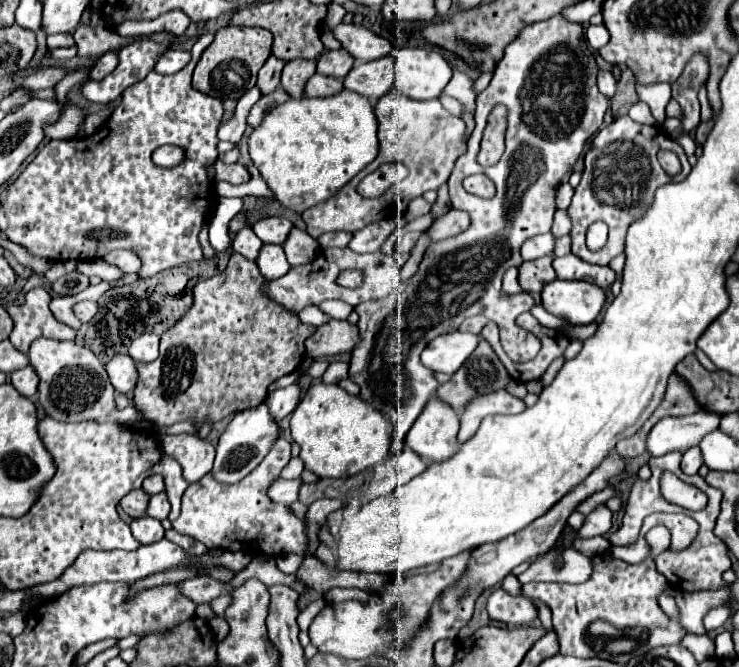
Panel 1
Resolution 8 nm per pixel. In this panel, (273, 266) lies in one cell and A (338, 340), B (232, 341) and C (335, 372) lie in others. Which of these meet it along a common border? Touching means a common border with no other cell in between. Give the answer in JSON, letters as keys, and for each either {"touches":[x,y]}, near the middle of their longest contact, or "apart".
{"A":"apart","B":{"touches":[260,271]},"C":"apart"}

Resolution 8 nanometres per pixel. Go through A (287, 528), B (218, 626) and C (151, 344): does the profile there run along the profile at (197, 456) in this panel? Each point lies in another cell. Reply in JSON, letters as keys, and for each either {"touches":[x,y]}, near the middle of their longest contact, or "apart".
{"A":{"touches":[200,478]},"B":"apart","C":"apart"}

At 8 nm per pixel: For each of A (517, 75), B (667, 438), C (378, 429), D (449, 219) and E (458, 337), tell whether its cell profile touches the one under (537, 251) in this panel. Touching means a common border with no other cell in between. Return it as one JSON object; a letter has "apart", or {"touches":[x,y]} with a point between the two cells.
{"A":{"touches":[524,242]},"B":"apart","C":"apart","D":"apart","E":"apart"}

